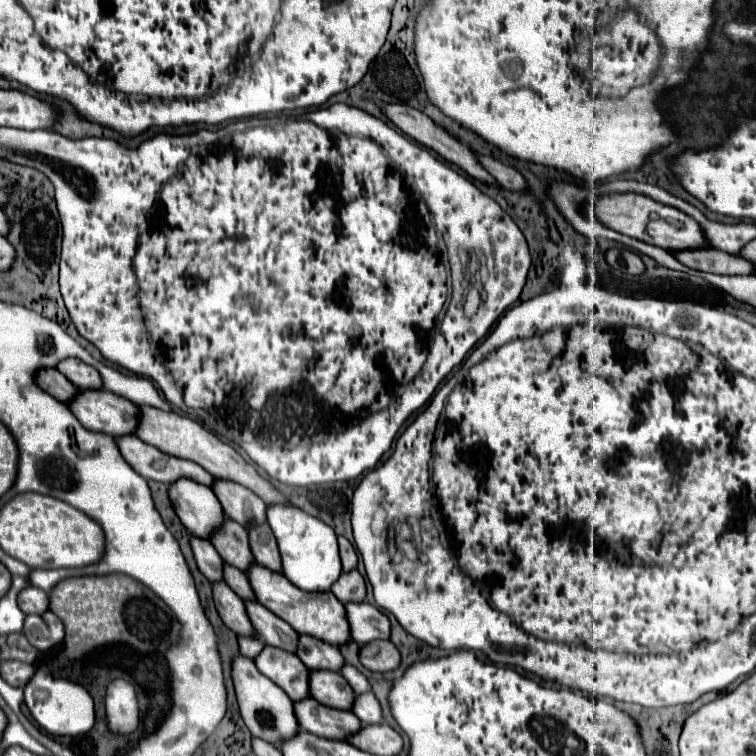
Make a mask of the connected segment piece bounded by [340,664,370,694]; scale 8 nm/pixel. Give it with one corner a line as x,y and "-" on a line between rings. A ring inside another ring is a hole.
344,664
342,668
340,668
340,674
344,676
344,680
352,686
352,690
358,694
358,692
368,692
370,690
370,684
368,684
368,680
364,678
364,674
360,674
354,666
350,666
350,664

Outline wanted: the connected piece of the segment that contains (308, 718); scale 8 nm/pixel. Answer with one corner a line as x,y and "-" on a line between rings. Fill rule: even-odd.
314,698
294,702
294,714
300,728
322,738
346,740
350,732
356,732
360,728
360,720
350,710
322,706

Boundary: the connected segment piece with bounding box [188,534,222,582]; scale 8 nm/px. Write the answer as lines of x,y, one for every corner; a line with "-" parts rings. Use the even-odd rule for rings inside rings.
188,534
188,540
190,540
190,546
192,546
192,552
194,552
194,560
196,560
196,566
198,570
210,580
210,582
216,582
216,580
222,580
222,558
218,556
218,552
214,550
214,546
194,534

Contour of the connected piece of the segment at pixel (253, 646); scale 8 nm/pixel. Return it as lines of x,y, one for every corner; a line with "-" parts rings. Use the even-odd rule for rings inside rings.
252,634
252,636
238,636
238,646
240,646
240,652
248,658
254,658
262,648
264,648
264,642
258,634

